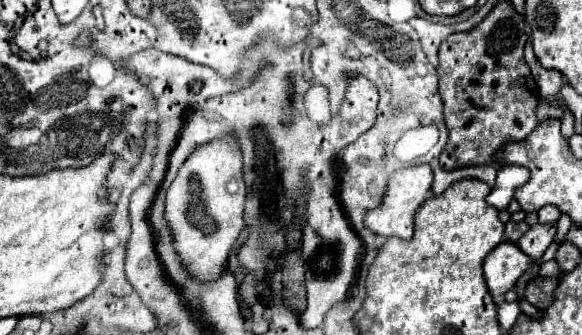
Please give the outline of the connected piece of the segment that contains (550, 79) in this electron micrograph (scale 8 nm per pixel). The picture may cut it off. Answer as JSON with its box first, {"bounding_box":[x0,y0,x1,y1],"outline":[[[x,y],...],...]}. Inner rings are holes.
{"bounding_box":[525,39,565,107],"outline":[[[531,39],[527,41],[525,45],[525,61],[537,81],[537,87],[539,87],[539,95],[543,95],[545,99],[563,105],[565,107],[565,101],[561,99],[559,95],[559,87],[563,85],[563,75],[559,71],[551,71],[551,69],[543,69],[543,65],[539,65],[539,59],[535,57],[533,53],[533,47],[531,47]]]}

